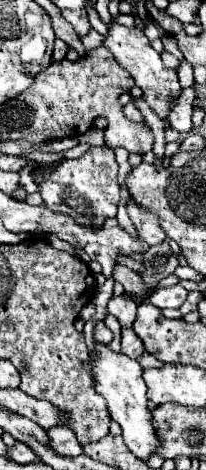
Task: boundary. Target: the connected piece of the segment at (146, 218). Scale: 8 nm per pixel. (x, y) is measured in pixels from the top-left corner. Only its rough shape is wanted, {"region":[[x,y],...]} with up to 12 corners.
{"region":[[132,199],[126,209],[144,243],[158,245],[166,233],[158,215],[144,211]]}

